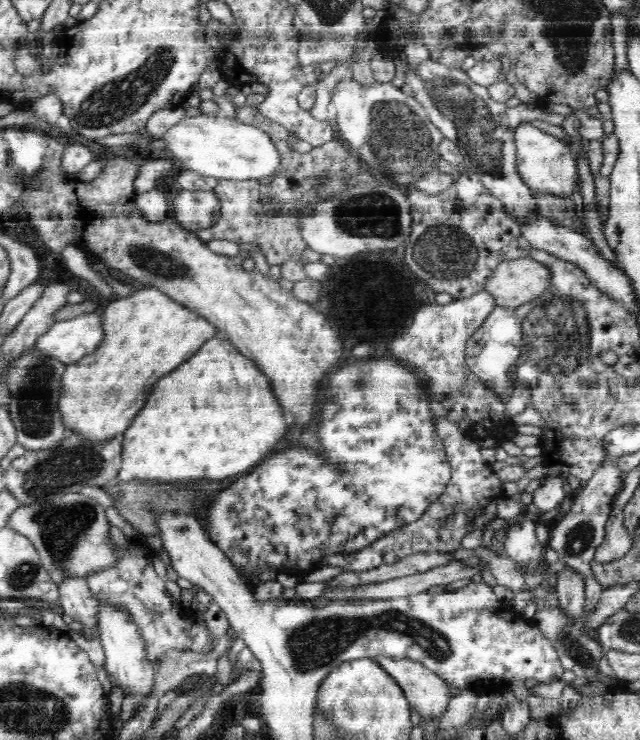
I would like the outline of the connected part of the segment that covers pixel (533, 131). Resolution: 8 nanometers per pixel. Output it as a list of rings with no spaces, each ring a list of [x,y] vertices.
[[[530,122],[520,123],[513,133],[517,148],[517,174],[525,186],[538,196],[570,196],[574,182],[578,180],[578,162],[569,145]]]

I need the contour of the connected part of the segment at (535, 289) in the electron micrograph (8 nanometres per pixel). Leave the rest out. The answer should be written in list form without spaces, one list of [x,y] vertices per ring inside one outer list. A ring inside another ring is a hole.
[[[527,257],[500,262],[487,278],[484,288],[493,296],[497,307],[513,309],[520,306],[521,303],[533,301],[536,297],[543,295],[550,285],[550,271],[536,260]]]

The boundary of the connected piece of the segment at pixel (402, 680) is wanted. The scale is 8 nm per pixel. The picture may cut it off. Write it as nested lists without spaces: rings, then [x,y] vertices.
[[[377,655],[372,660],[398,683],[411,710],[419,712],[423,719],[434,721],[437,716],[442,718],[452,695],[455,695],[454,688],[444,683],[432,670],[411,659]]]

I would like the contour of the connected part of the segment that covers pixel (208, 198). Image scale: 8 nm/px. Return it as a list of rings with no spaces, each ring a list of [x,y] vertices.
[[[180,190],[176,198],[170,198],[176,211],[176,220],[188,232],[196,232],[200,229],[212,226],[221,216],[221,203],[212,191],[186,191]]]

